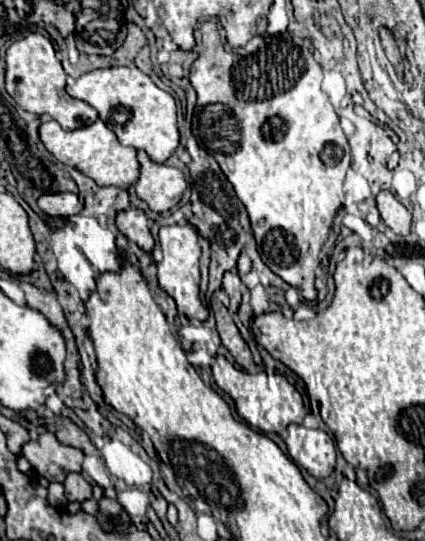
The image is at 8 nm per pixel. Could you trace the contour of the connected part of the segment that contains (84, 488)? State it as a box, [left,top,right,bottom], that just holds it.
[64,472,92,502]

